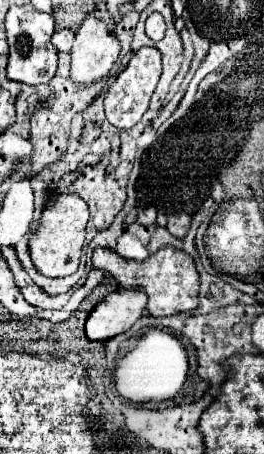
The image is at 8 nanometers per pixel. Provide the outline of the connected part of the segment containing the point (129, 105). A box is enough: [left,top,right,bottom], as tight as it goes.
[104,47,162,127]

